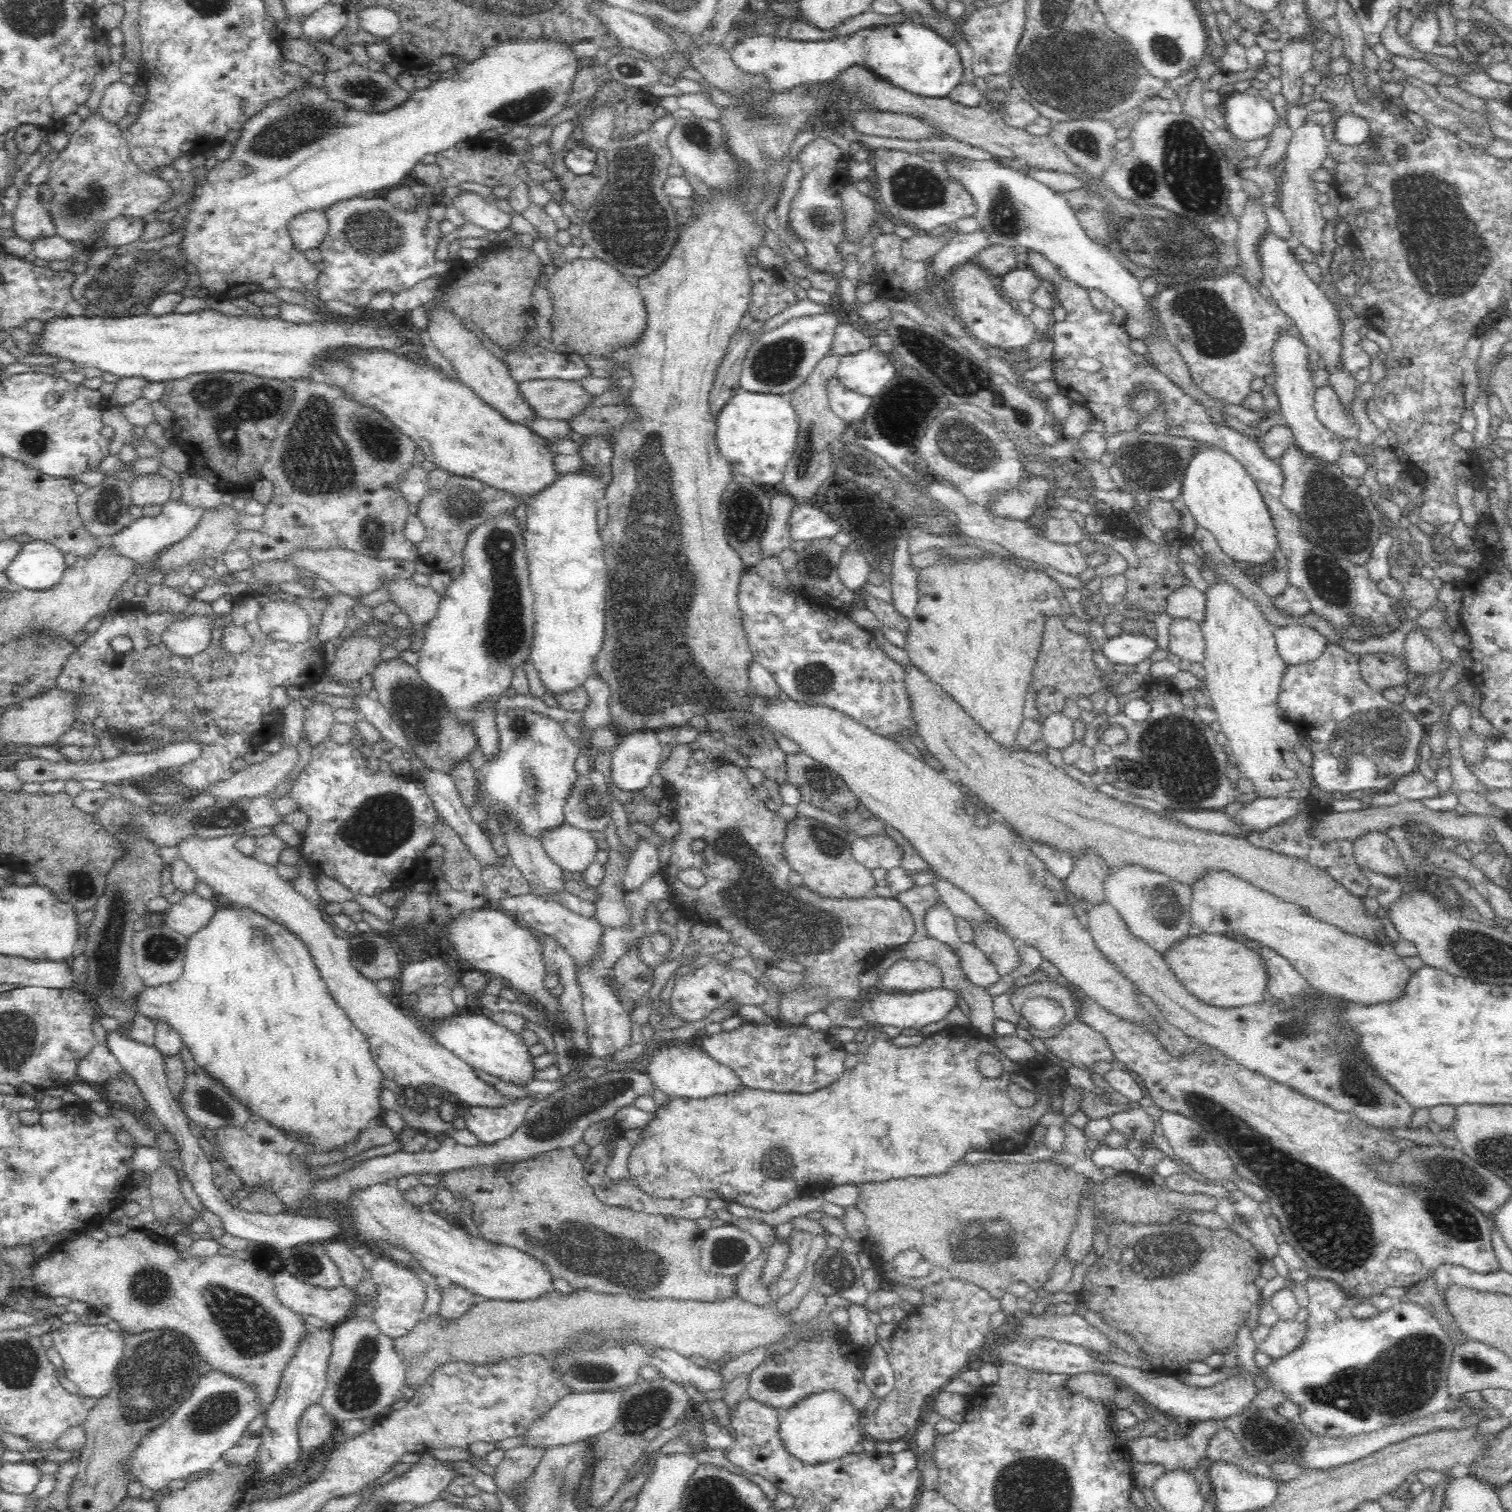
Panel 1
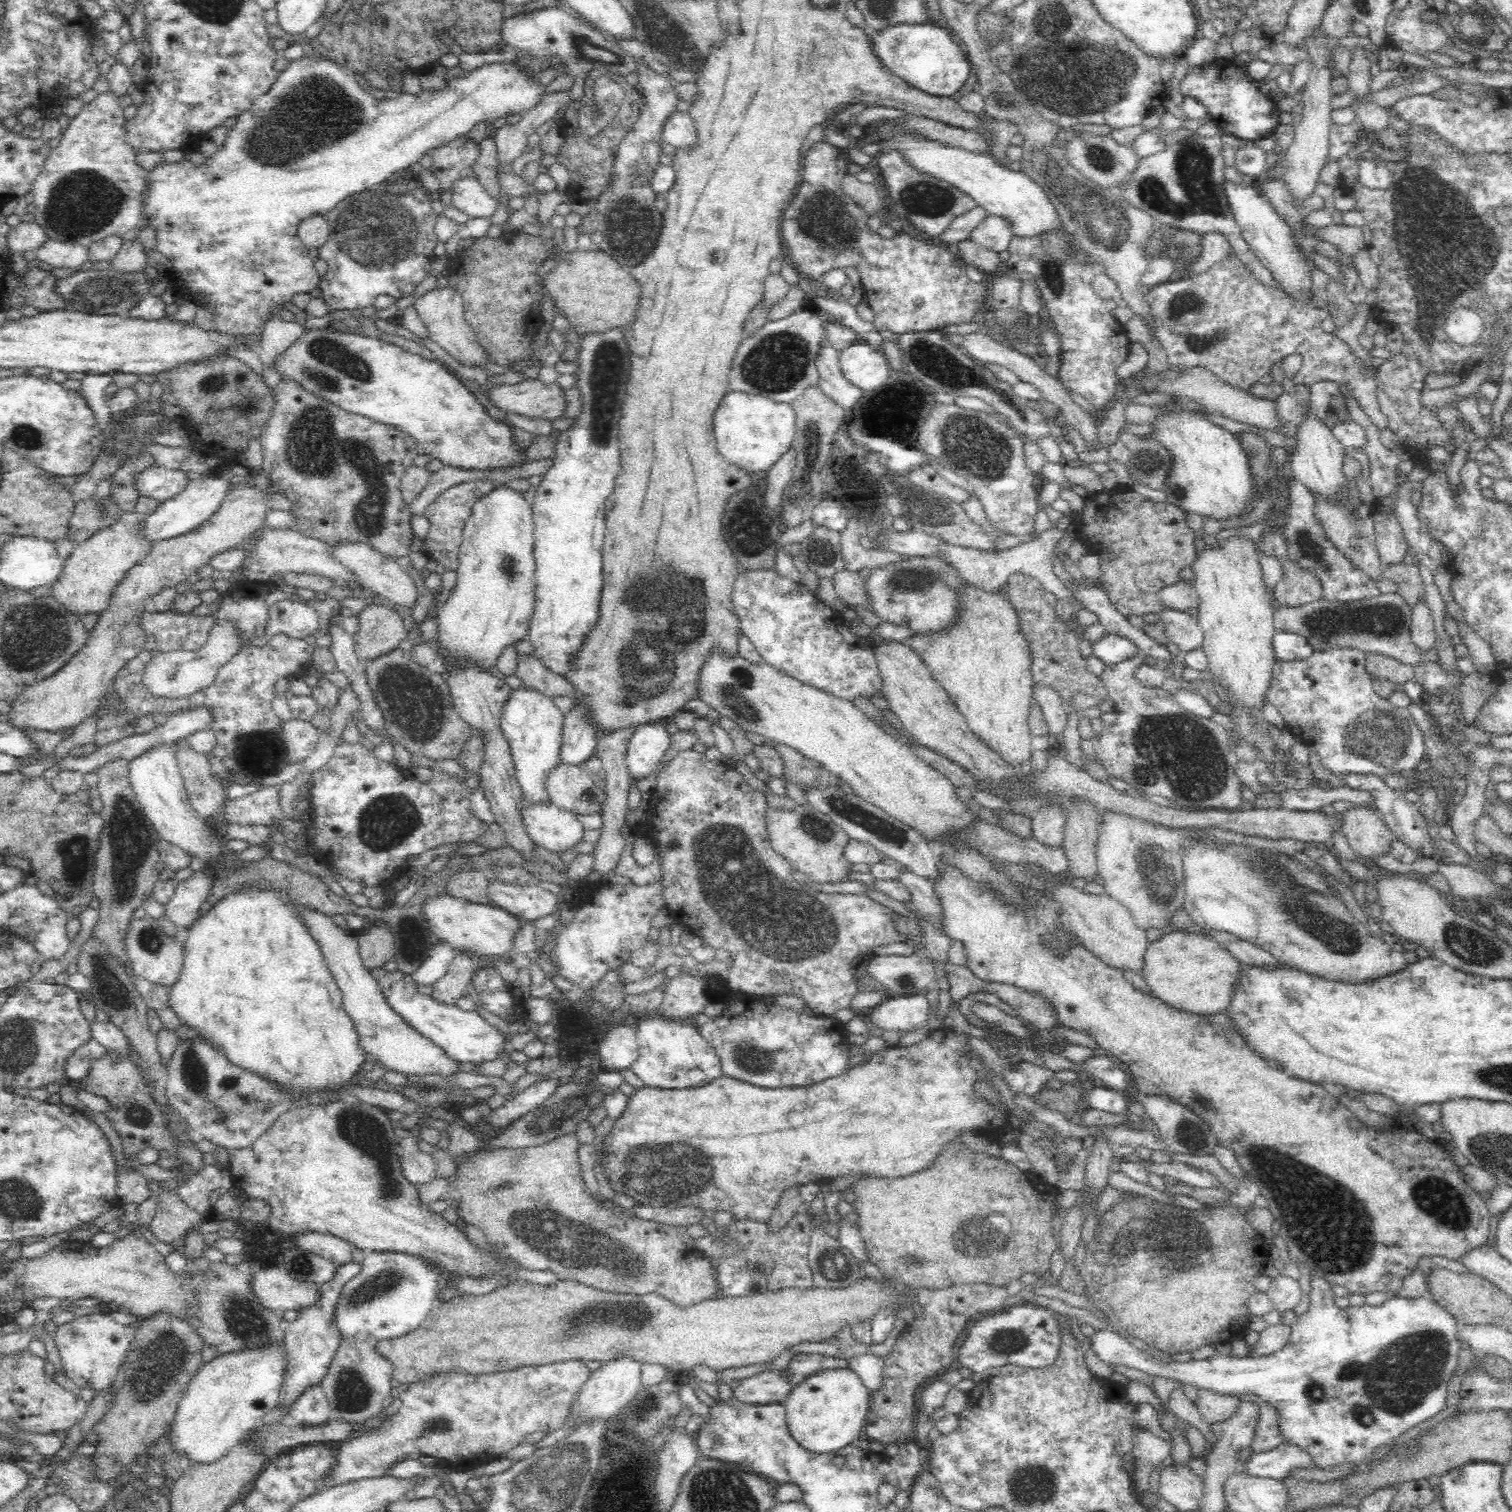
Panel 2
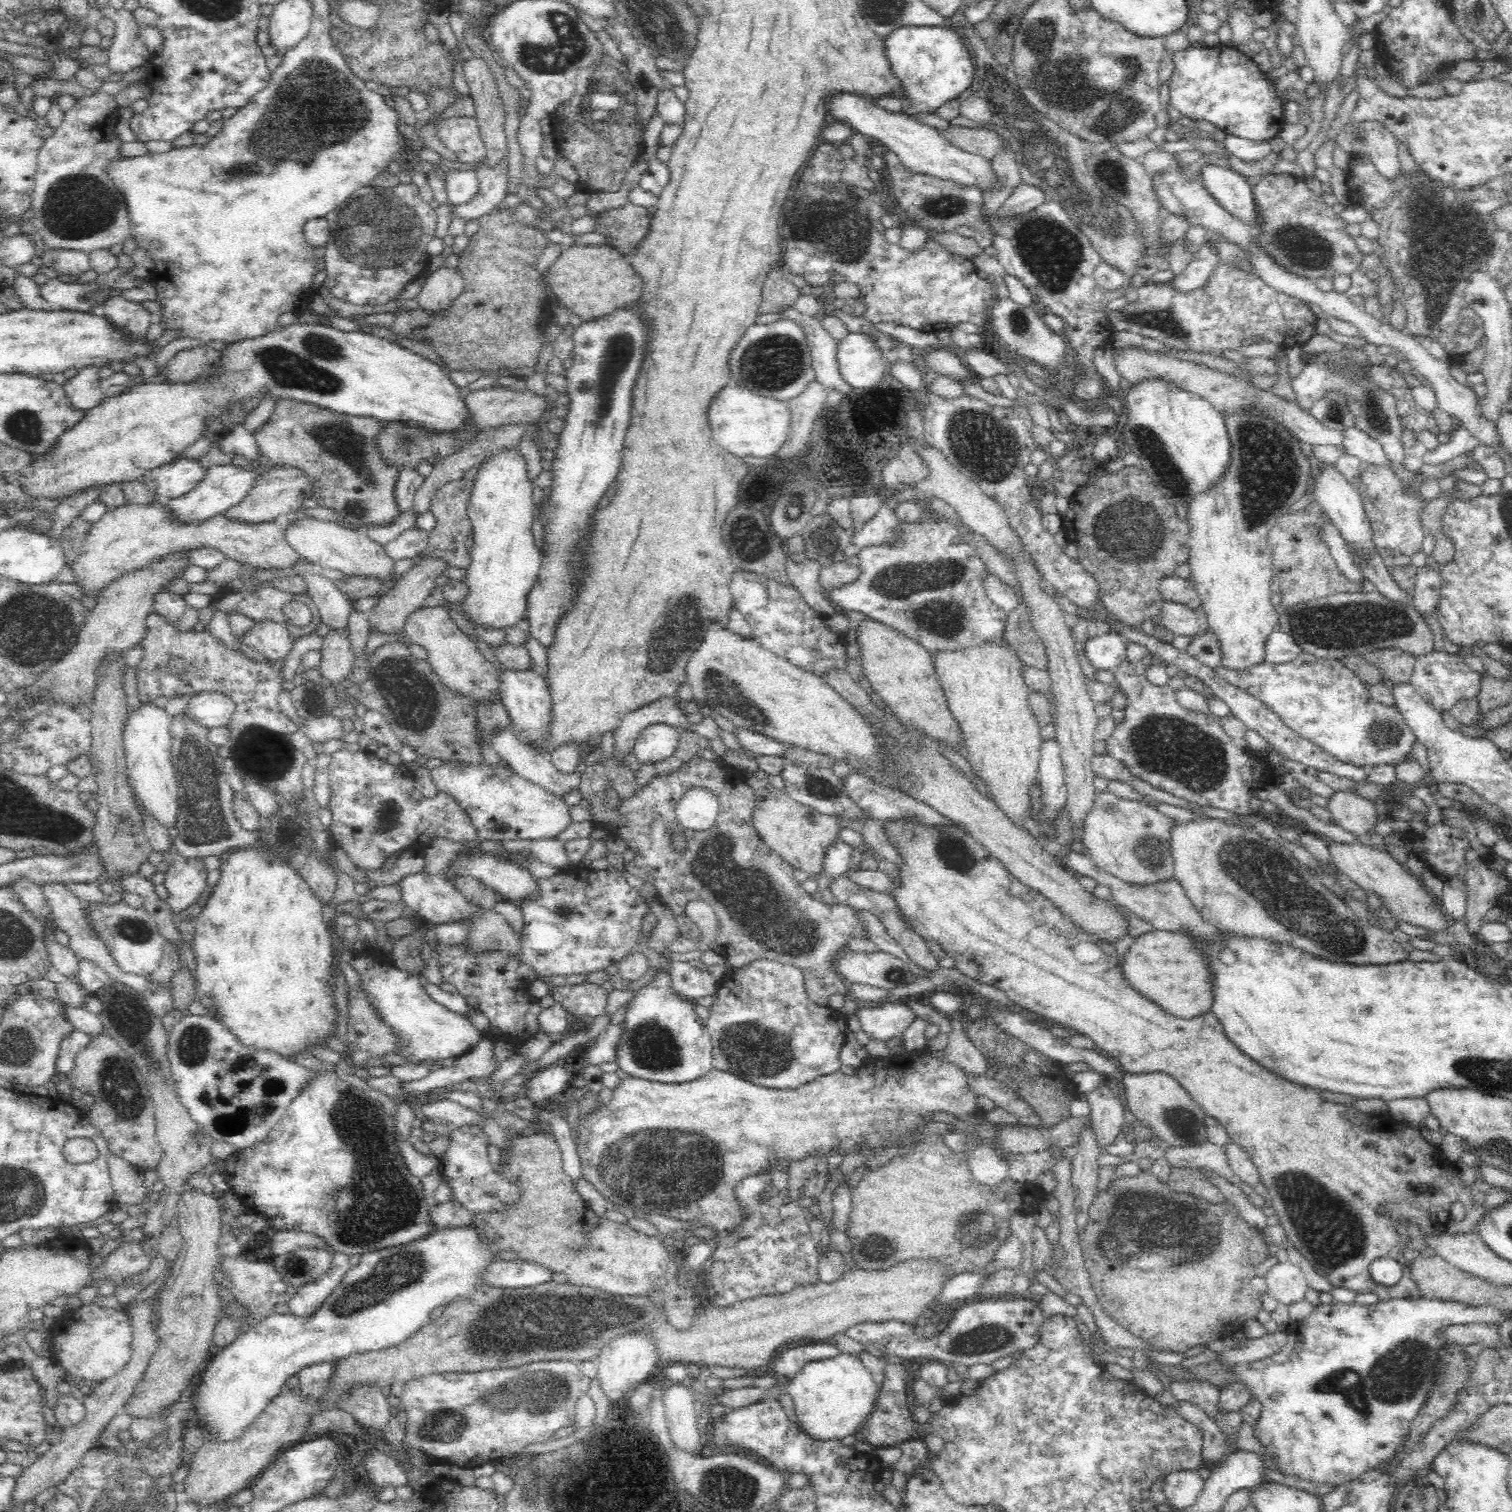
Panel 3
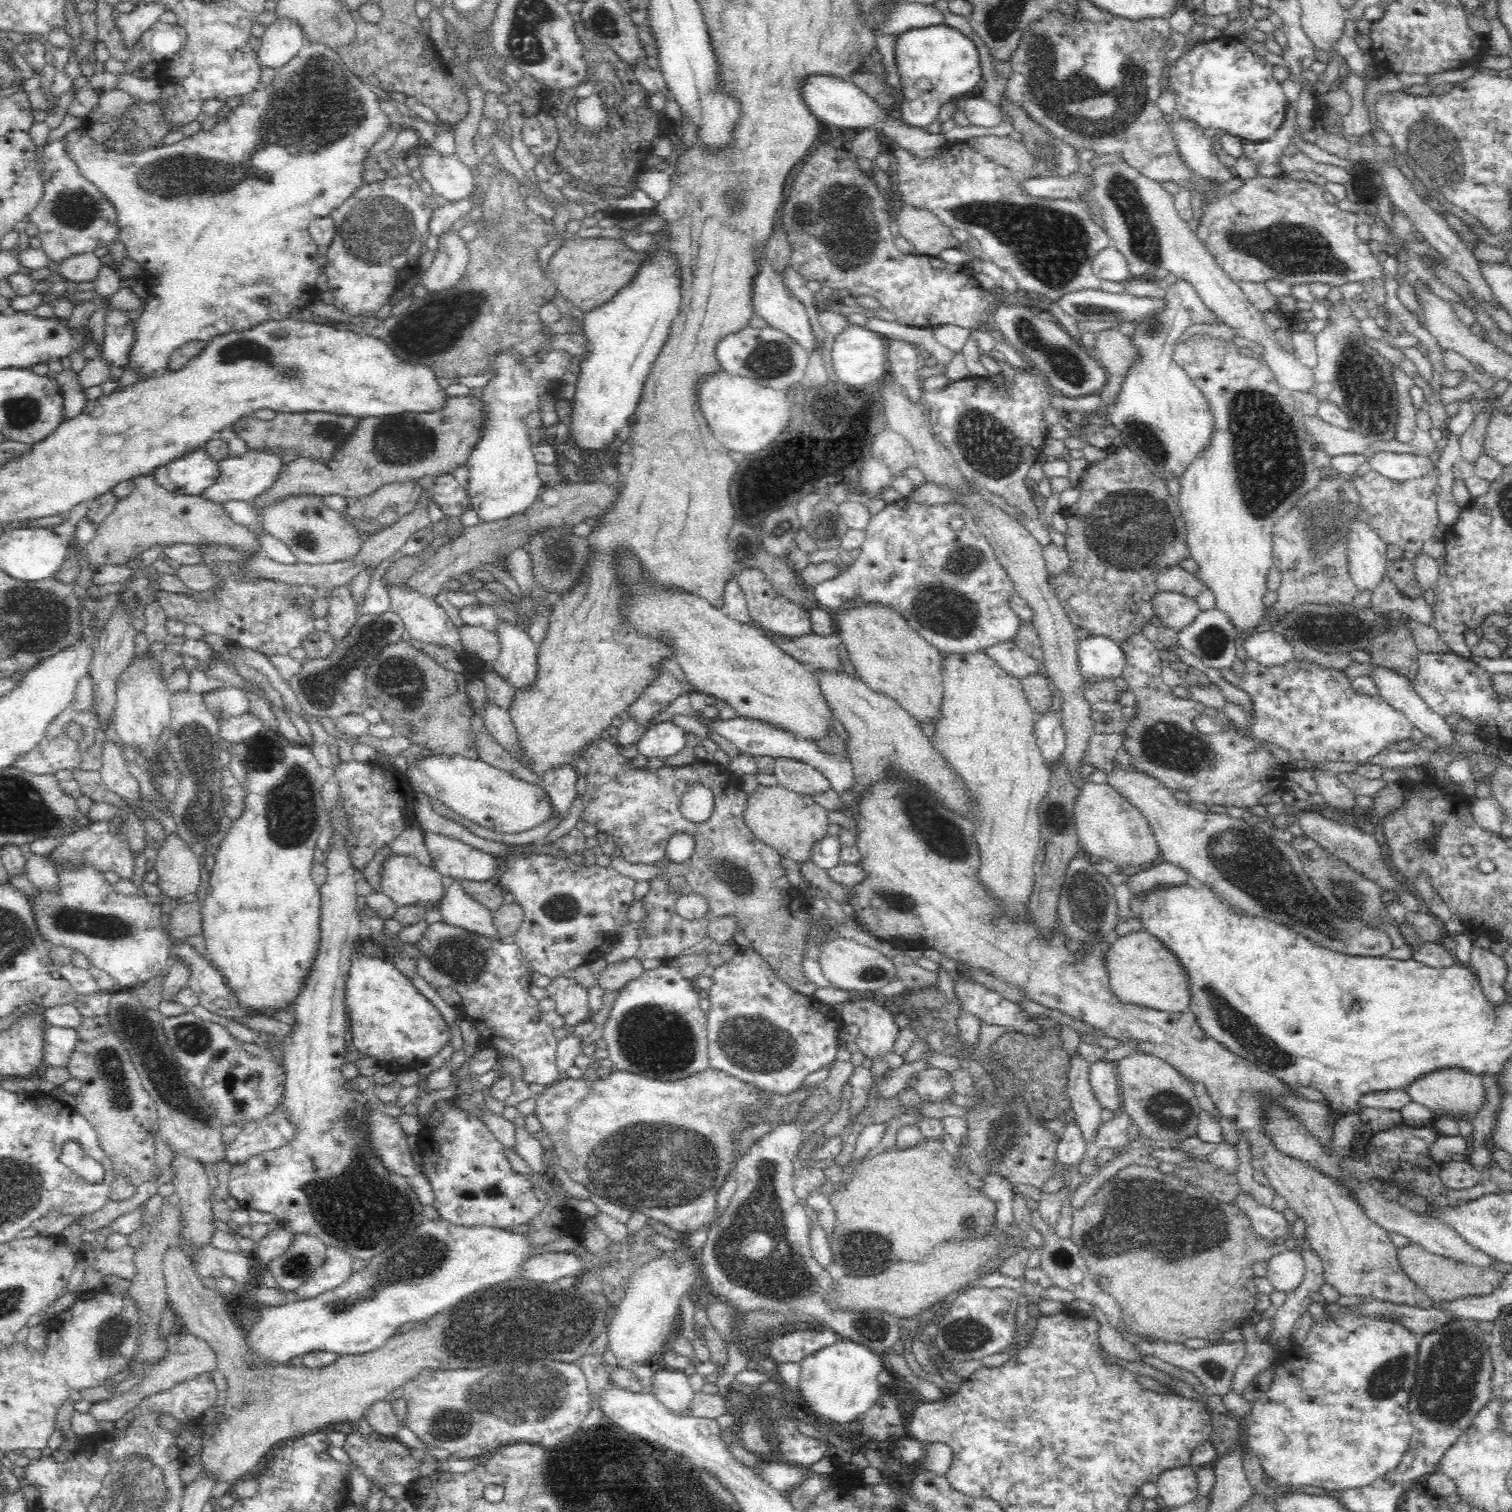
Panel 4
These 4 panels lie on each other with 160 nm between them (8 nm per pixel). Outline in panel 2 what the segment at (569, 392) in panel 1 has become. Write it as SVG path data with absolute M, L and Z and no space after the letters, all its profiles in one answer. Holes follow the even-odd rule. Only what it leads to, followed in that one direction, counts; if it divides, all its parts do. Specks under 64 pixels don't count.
M538 378L519 384L501 384L489 388L488 397L502 411L515 412L529 418L554 421L564 417L568 400L558 383L544 383Z

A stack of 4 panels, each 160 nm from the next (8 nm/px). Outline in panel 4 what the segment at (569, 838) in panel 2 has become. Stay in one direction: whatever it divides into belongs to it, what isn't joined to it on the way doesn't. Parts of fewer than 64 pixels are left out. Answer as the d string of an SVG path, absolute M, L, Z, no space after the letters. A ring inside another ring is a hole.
M432 755L410 763L405 772L415 792L424 792L460 816L498 834L522 834L556 816L552 799L541 782L532 783L510 775L508 771L480 758L474 760L460 755Z

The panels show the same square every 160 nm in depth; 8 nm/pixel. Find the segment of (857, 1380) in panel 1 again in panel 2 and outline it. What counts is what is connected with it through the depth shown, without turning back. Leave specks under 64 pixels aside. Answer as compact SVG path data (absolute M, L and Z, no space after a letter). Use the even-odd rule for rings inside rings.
M788 1369L762 1371L733 1388L733 1397L748 1404L780 1404L797 1388Z

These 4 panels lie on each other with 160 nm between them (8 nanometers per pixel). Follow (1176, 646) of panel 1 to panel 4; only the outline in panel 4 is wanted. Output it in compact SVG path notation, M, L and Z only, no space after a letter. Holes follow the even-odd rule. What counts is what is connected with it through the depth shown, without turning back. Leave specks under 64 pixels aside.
M1157 592L1152 605L1161 624L1173 628L1176 632L1192 624L1196 616L1201 613L1196 599L1177 592Z

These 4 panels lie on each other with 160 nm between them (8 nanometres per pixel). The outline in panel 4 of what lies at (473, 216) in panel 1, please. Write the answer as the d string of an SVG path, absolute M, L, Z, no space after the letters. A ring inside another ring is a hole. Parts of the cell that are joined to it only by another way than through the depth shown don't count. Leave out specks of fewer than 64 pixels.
M425 144L416 147L414 151L419 152L420 170L435 195L456 202L472 192L474 174L456 155L442 156Z

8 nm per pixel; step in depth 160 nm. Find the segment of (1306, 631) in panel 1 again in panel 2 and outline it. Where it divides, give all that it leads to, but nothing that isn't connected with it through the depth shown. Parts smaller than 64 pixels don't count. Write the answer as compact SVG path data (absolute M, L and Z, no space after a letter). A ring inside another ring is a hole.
M1278 630L1273 634L1273 650L1277 660L1281 661L1306 660L1315 652L1311 640L1305 636Z

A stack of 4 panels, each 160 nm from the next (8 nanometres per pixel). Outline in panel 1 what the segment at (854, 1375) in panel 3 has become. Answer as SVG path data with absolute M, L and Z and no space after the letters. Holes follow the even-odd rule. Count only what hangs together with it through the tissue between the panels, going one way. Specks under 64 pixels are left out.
M822 1392L820 1395L810 1396L808 1399L802 1400L796 1404L794 1408L787 1410L786 1415L779 1420L778 1434L782 1441L784 1449L796 1460L808 1464L810 1467L816 1467L822 1464L832 1463L833 1461L842 1459L842 1456L853 1453L853 1448L858 1442L863 1442L865 1433L860 1425L863 1413L855 1410L846 1399L838 1393Z

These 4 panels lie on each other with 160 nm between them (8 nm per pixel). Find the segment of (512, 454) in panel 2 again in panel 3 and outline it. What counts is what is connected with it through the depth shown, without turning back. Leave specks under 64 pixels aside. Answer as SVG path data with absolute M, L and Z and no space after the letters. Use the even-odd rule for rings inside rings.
M294 322L286 327L280 327L274 332L268 332L262 338L256 340L242 340L242 342L230 343L224 350L223 354L223 374L217 377L214 381L208 383L191 383L190 385L170 385L162 379L155 383L144 383L132 388L127 388L121 396L107 397L105 400L93 410L86 411L86 417L70 431L67 431L59 441L58 447L54 448L50 454L46 456L36 455L36 460L30 468L26 468L25 472L22 472L22 485L33 494L36 498L50 498L62 500L66 498L68 494L76 494L80 492L80 489L85 489L91 484L102 485L118 482L118 481L134 481L139 480L145 472L156 468L164 463L169 463L174 460L175 456L186 448L190 444L194 444L198 440L198 436L206 427L206 422L209 419L218 418L222 410L226 410L226 406L234 400L245 400L248 401L256 395L266 396L271 394L275 397L275 401L280 398L293 398L299 402L309 402L309 404L318 404L324 408L328 408L338 414L346 414L349 416L360 416L360 417L371 417L384 423L403 423L408 427L414 427L420 429L420 431L428 431L428 433L436 433L436 435L452 435L456 437L459 433L466 433L469 429L475 428L475 419L471 416L471 412L468 411L469 405L466 404L466 396L461 392L461 388L458 388L449 375L447 375L440 365L430 361L427 358L411 352L410 349L402 347L397 342L391 342L385 338L378 338L371 333L362 333L357 331L346 332L340 331L334 327L330 327L327 324L320 325L318 323L308 324Z

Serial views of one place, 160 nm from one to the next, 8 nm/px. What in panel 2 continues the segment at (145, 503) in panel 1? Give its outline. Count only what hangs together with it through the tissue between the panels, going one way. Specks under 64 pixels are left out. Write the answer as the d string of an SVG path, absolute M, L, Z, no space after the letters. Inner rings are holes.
M154 465L135 476L134 488L140 497L156 500L160 504L182 492L188 484L185 474L180 469L168 470Z

